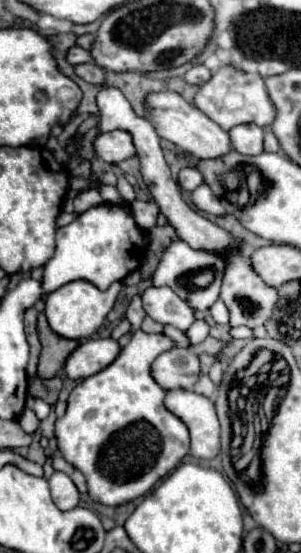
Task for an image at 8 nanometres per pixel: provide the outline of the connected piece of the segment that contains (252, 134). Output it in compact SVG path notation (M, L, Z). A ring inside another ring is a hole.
M255 124L235 126L235 128L229 130L229 136L231 136L231 146L239 154L255 156L255 154L263 152L263 132Z

